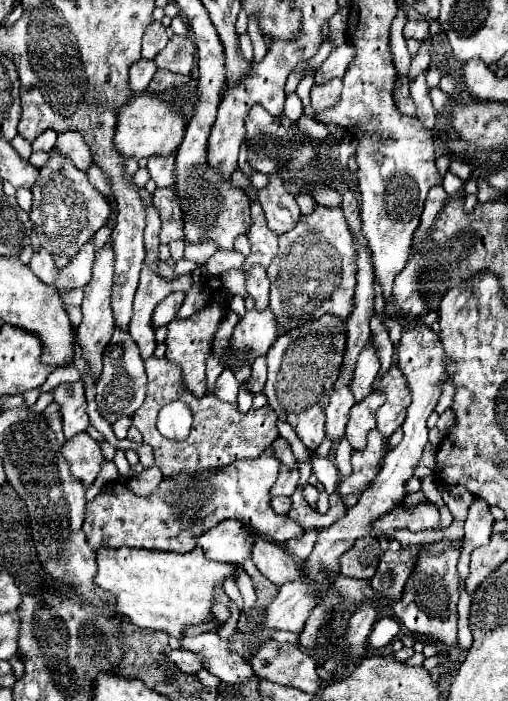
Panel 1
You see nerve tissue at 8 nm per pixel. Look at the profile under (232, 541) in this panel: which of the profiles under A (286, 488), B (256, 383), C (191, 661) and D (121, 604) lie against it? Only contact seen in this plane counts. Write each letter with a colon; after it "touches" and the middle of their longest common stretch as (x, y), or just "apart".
A: apart
B: apart
C: apart
D: touches (210, 559)

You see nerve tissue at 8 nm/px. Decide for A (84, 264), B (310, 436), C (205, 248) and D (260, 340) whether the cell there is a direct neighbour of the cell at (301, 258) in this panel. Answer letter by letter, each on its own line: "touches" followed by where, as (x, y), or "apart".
A: apart
B: touches (314, 318)
C: apart
D: touches (276, 318)

